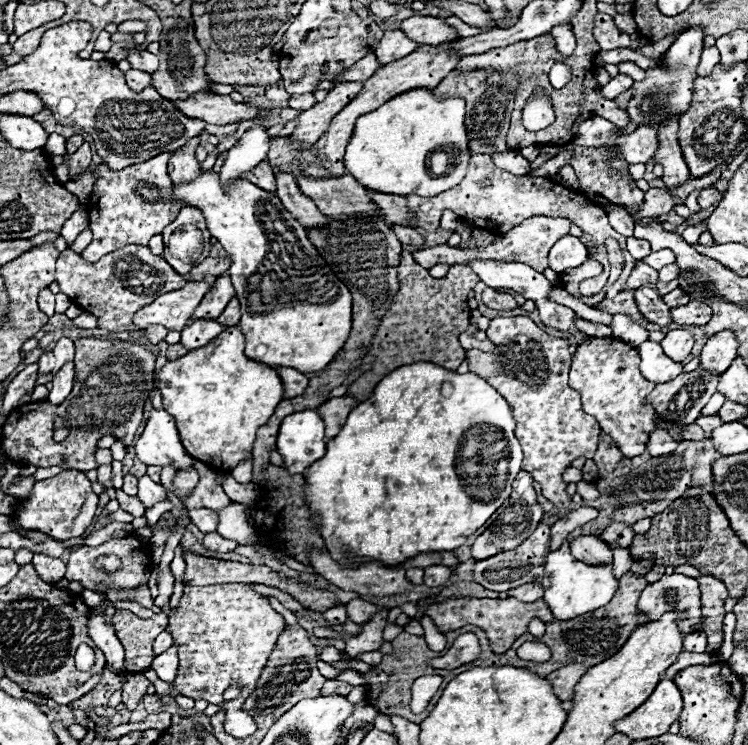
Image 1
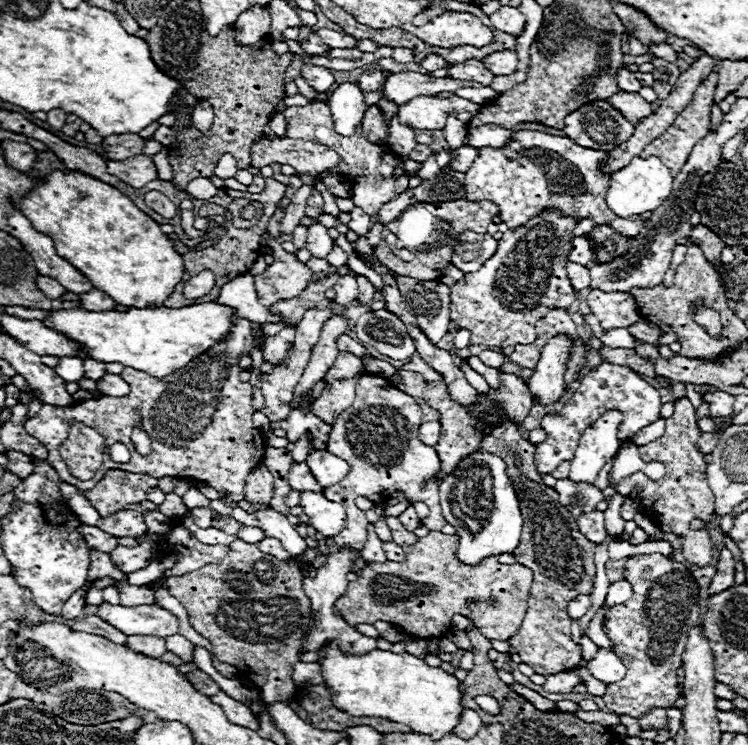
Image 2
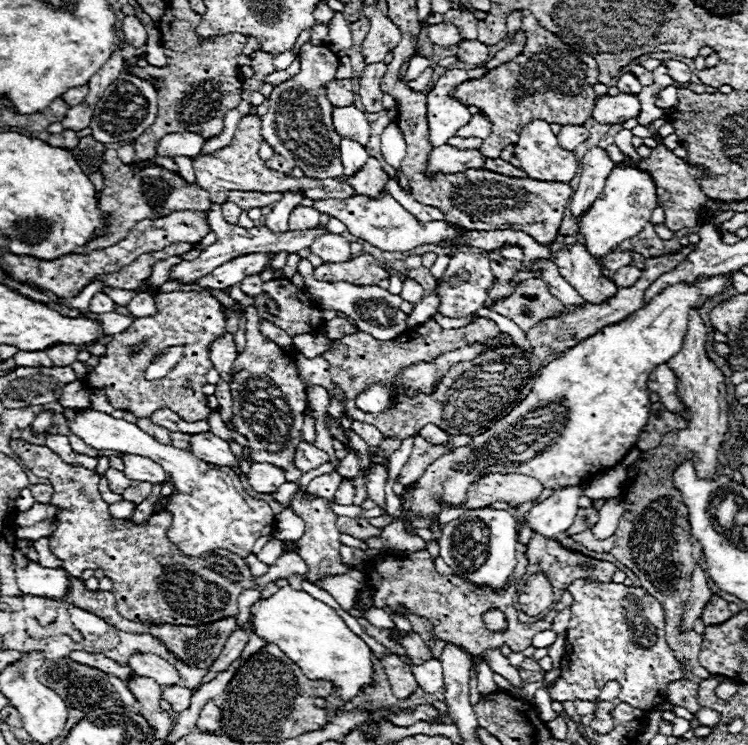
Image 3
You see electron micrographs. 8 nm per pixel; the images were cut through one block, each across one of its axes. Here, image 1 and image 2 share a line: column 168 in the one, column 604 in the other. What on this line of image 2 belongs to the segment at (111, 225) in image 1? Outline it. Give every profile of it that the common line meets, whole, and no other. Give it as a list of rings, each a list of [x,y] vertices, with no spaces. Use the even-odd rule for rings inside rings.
[[[522,130],[514,134],[514,144],[510,148],[480,148],[478,156],[472,164],[472,168],[466,172],[466,198],[468,200],[490,200],[500,206],[500,218],[508,224],[510,230],[520,228],[530,220],[530,216],[536,216],[542,212],[542,208],[558,206],[562,212],[582,218],[592,218],[596,224],[610,224],[614,220],[614,212],[606,206],[606,184],[610,182],[610,176],[602,176],[598,172],[600,160],[606,158],[606,152],[584,148],[576,144],[570,138],[562,136],[550,136],[542,132],[530,132]],[[528,150],[536,150],[534,156],[528,156]]]

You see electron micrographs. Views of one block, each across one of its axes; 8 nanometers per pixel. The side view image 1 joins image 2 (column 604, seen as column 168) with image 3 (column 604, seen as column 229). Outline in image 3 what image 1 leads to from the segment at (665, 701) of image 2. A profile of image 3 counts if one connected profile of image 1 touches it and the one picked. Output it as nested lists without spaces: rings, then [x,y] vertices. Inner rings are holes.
[[[574,580],[568,586],[568,592],[572,594],[574,602],[570,606],[572,620],[570,628],[566,630],[566,656],[564,664],[560,666],[560,678],[556,680],[554,688],[550,690],[552,700],[564,702],[564,700],[594,700],[600,696],[602,688],[616,680],[620,684],[620,696],[612,700],[610,704],[616,706],[616,702],[626,702],[640,710],[652,710],[658,704],[666,700],[664,690],[670,682],[684,678],[684,668],[676,660],[674,652],[666,644],[666,632],[664,632],[664,610],[662,604],[650,596],[644,588],[638,586],[624,586],[616,582],[586,582],[586,580]]]

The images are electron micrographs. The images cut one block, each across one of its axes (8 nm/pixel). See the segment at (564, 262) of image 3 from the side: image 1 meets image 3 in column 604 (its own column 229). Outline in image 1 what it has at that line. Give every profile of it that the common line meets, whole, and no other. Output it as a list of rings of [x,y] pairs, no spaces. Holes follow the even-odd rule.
[[[228,274],[218,276],[208,296],[204,296],[204,300],[196,306],[196,312],[192,312],[192,320],[216,320],[220,312],[224,312],[232,296],[234,296],[234,286],[230,282],[230,276]]]

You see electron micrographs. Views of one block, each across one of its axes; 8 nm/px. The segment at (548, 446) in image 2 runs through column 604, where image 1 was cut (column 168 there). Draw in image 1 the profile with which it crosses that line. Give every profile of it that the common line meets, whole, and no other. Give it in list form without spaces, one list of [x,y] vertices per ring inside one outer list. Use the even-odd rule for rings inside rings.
[[[224,328],[208,346],[168,362],[156,380],[162,392],[162,406],[174,416],[186,452],[196,460],[200,456],[220,458],[200,460],[216,470],[232,470],[250,456],[256,430],[268,422],[268,416],[282,400],[282,382],[276,370],[244,354],[240,328]]]

